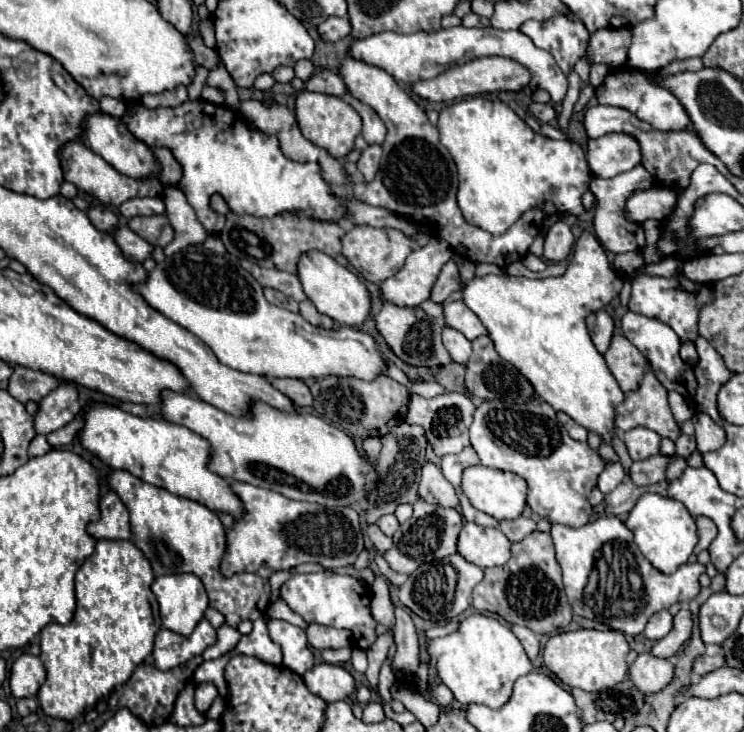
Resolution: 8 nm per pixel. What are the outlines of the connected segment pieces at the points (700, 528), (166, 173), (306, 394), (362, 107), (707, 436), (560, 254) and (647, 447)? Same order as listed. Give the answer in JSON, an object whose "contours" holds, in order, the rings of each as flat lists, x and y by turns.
{"contours":[[[697,517,695,521,697,521,697,533,699,533,699,543,695,547,695,555,697,555,697,553,701,553,703,549,707,549,711,545,711,541,717,535,717,527,709,517]],[[157,147,153,153,155,153,155,157,159,159,159,163,163,167,159,179,165,185,173,185,175,181,179,181,181,175,183,175,183,169,179,167,179,161,171,155,171,151,167,151,167,147]],[[273,379,271,385,287,395,291,401,295,401,297,407,309,407,313,403,309,387,301,379]],[[349,91,343,95,343,101,347,101,347,103,361,115,361,119,363,119,363,133,361,133,361,135,365,137,365,141,367,141,369,145,371,145,371,143,383,143,387,129,385,129,383,121,379,119,379,115,377,115,369,105,357,101]],[[697,411,693,417,691,417,693,425,695,425,695,437,697,437,697,449,701,453,709,453,709,451,715,451,719,449,727,435,723,431,723,427,719,427,709,415,703,415,701,411]],[[557,221,549,229,549,233,545,237,545,253,543,253,543,257,549,259,549,261,553,261,553,263,565,261,567,255,571,253,571,243,573,243,571,229,565,223]],[[635,427,623,433,623,441,629,449,629,455,633,461,643,461,653,455,659,455,661,435,647,429,647,427]]]}

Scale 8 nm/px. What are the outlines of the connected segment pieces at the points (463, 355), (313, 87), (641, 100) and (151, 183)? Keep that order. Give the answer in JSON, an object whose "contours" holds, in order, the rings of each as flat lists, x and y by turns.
{"contours":[[[445,325,445,329,443,329,443,345,445,345,445,349,449,351,449,355,451,355,451,359,455,363,465,365,469,361,471,341,461,331,455,331,453,327]],[[321,69,305,83,305,89,307,91,317,91,317,93,327,93,327,95,341,97,345,93,345,83,343,83,343,79,337,73,329,71,329,69]],[[615,69,611,71,605,81,595,89,595,97,601,105,617,105,623,109,629,109,633,115,637,115,641,121,647,121,651,127,659,131,671,131,671,129,685,129,691,125,691,117,687,115,685,107,679,103,679,99,667,91,665,87,653,83,645,73,639,69]],[[67,143,59,155,61,155,65,181,73,183,79,191,99,199,103,205,119,207,121,203,125,203,133,197,161,197,161,193,163,193,163,185,159,179,131,179,131,177,119,173,117,169,113,169,103,157,89,151,83,143]]]}

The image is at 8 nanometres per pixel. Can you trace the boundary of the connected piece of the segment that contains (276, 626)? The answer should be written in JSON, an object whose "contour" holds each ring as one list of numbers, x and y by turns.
{"contour":[[269,619,269,635,283,649,283,665,297,675,303,675,313,667,313,653,309,651,305,631,285,621]]}

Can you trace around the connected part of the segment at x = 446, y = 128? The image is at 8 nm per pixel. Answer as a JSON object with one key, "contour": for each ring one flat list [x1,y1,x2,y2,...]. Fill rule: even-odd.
{"contour":[[463,99,439,113,441,143,457,163,457,203,467,223,503,235,527,209,581,215,581,195,589,189,591,171,585,151,571,141,555,141,535,133,503,101]]}

